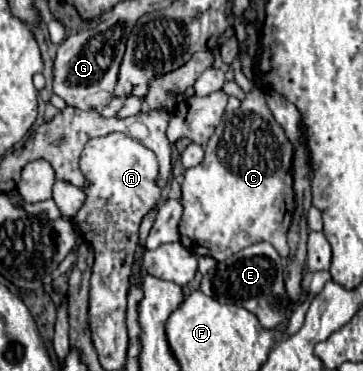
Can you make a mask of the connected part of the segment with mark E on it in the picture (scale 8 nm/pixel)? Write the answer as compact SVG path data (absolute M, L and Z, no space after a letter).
M268 242L252 244L230 256L226 262L220 262L214 270L204 274L200 290L222 304L236 304L250 310L268 330L280 326L290 316L290 306L284 290L282 258Z

